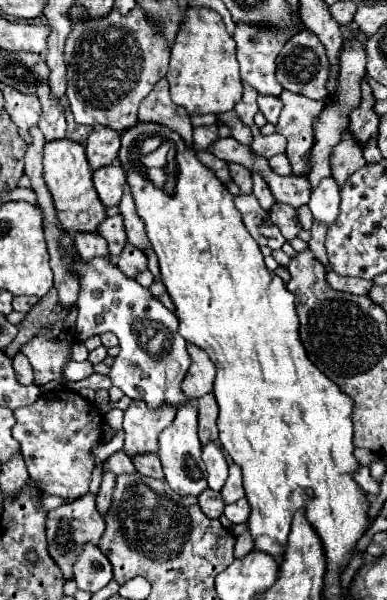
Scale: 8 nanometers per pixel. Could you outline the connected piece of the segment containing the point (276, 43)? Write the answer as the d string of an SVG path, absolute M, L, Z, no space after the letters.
M236 23L234 41L240 75L262 95L278 97L282 93L274 75L274 61L288 35L272 35L268 27L252 27L252 23Z

